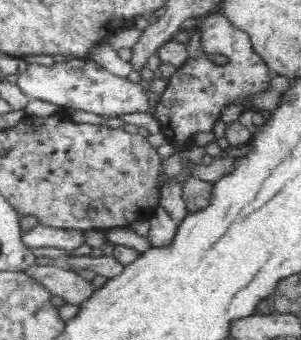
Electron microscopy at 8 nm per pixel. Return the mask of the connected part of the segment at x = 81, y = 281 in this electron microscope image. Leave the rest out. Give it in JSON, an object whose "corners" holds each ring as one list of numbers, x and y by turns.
{"corners":[[36,265,28,267,25,273,41,284,58,302,79,305,96,290,94,285,75,273,55,265]]}

